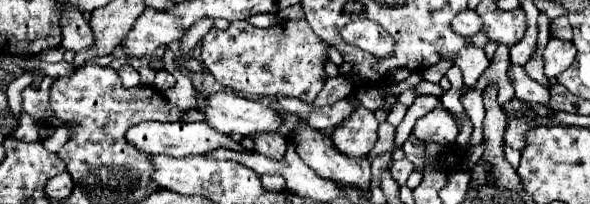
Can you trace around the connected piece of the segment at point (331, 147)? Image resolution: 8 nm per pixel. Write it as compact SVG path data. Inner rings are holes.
M299 124L291 130L291 138L299 158L313 168L321 178L333 178L333 182L355 184L369 188L371 170L367 158L349 158L337 150L333 140L311 126L301 128Z

